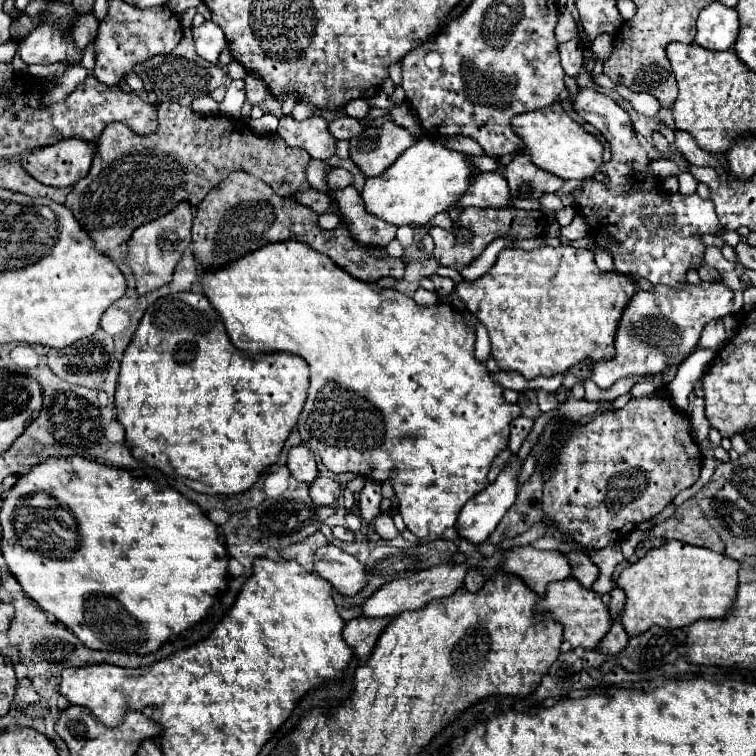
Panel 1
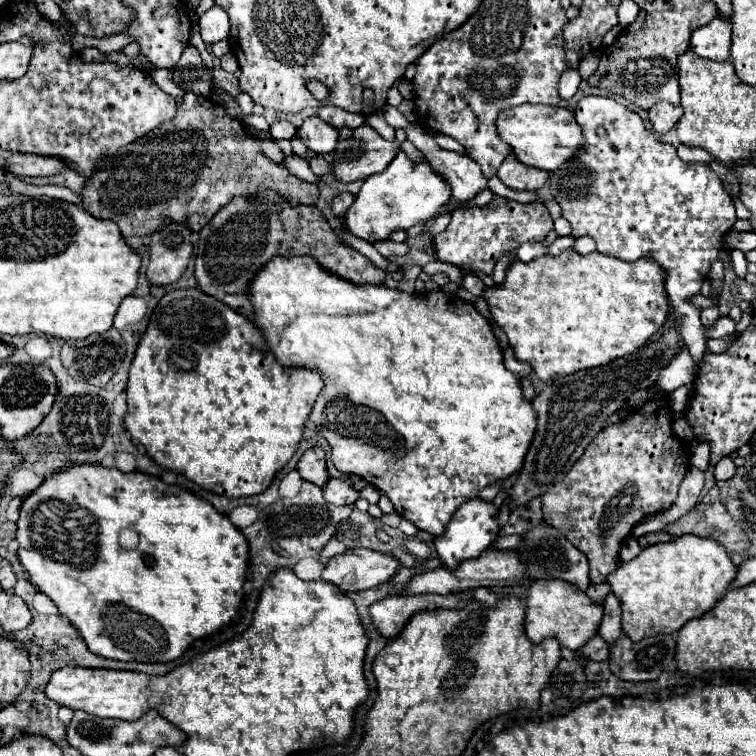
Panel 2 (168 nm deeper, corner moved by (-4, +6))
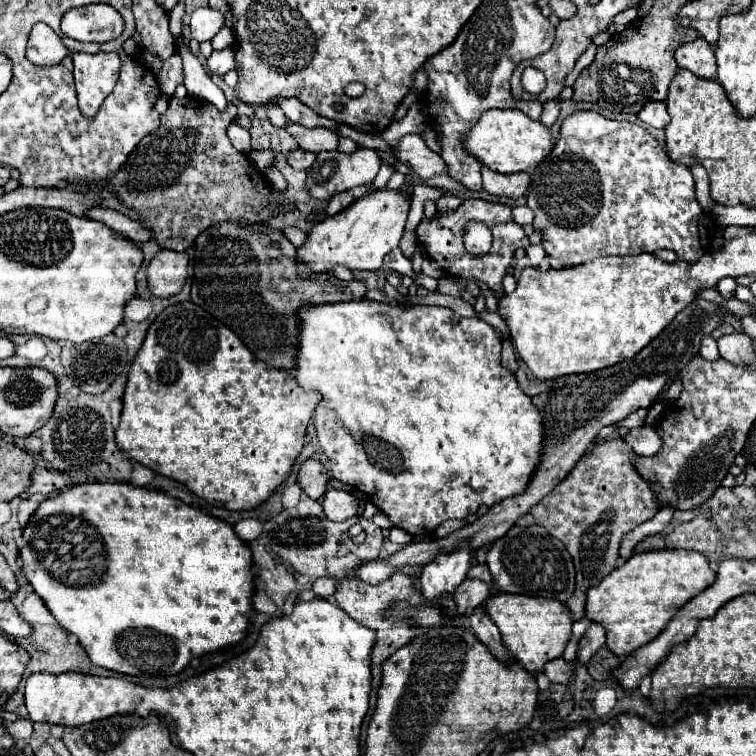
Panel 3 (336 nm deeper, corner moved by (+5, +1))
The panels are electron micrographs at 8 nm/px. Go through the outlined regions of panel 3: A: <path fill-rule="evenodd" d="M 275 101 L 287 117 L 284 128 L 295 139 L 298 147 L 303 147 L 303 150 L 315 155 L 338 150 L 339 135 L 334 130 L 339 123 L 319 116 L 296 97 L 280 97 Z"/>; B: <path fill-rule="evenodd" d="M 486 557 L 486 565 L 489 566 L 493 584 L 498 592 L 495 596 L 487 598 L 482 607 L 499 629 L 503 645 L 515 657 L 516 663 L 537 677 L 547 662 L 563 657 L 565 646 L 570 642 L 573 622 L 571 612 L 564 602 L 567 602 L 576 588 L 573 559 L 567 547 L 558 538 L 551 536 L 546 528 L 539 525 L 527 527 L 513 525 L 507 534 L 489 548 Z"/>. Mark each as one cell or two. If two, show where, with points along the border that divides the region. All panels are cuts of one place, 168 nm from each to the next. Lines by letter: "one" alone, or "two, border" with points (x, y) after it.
A: two, border (287, 121), (294, 121), (309, 128), (327, 127), (333, 131)
B: two, border (498, 592), (523, 593), (525, 595), (558, 599), (563, 603)

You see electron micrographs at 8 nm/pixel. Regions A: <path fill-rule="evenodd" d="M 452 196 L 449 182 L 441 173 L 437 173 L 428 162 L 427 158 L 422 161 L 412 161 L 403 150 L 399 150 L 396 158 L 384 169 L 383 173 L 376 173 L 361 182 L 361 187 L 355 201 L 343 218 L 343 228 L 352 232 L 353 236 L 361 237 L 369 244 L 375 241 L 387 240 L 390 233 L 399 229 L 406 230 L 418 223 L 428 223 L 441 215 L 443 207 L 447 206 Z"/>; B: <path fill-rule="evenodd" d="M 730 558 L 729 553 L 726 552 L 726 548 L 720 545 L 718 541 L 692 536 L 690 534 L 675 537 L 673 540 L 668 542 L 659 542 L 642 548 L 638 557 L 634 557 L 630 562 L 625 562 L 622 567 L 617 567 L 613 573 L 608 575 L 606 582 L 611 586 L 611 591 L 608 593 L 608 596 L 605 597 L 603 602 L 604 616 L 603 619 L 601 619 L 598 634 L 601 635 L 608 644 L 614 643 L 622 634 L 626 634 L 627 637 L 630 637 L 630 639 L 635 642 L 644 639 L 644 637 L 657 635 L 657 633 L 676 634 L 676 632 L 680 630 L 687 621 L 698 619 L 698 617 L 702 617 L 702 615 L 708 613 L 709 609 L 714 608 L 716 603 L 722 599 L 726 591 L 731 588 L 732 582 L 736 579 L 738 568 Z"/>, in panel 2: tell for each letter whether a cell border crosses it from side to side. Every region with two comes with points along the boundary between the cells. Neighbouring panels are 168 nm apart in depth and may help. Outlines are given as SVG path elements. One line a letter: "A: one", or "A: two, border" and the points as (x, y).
A: one
B: two, border (611, 591), (620, 601), (620, 621), (623, 633)

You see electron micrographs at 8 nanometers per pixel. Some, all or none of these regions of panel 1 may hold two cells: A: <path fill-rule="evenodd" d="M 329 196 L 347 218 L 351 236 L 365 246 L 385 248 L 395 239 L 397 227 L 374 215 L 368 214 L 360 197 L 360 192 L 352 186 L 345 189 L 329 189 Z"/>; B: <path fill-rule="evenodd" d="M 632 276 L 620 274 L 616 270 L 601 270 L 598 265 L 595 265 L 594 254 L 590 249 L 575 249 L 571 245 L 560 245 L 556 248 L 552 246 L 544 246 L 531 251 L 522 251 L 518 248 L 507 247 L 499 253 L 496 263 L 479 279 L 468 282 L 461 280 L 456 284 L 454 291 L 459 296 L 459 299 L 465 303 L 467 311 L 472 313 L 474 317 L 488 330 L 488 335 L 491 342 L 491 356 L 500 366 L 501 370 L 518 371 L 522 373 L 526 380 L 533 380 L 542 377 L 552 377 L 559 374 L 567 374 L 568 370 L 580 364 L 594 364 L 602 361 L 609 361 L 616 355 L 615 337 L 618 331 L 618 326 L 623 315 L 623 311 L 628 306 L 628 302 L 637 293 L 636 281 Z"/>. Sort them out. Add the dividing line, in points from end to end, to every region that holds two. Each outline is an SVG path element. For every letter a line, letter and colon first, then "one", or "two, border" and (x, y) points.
A: one
B: one

